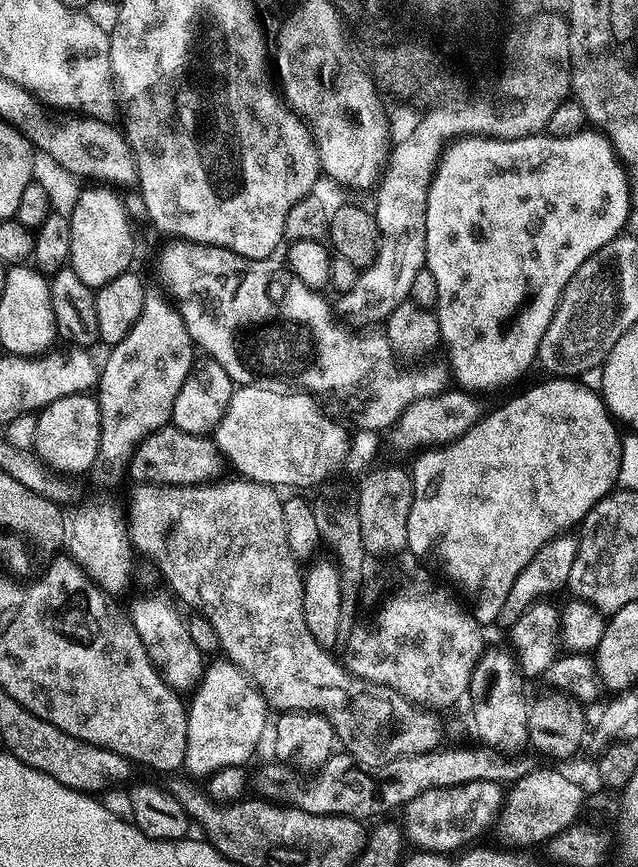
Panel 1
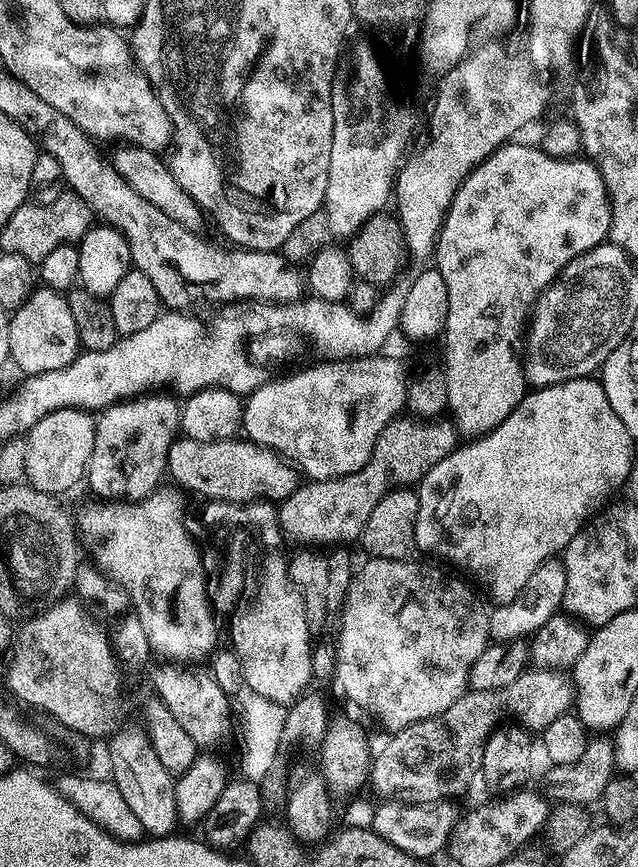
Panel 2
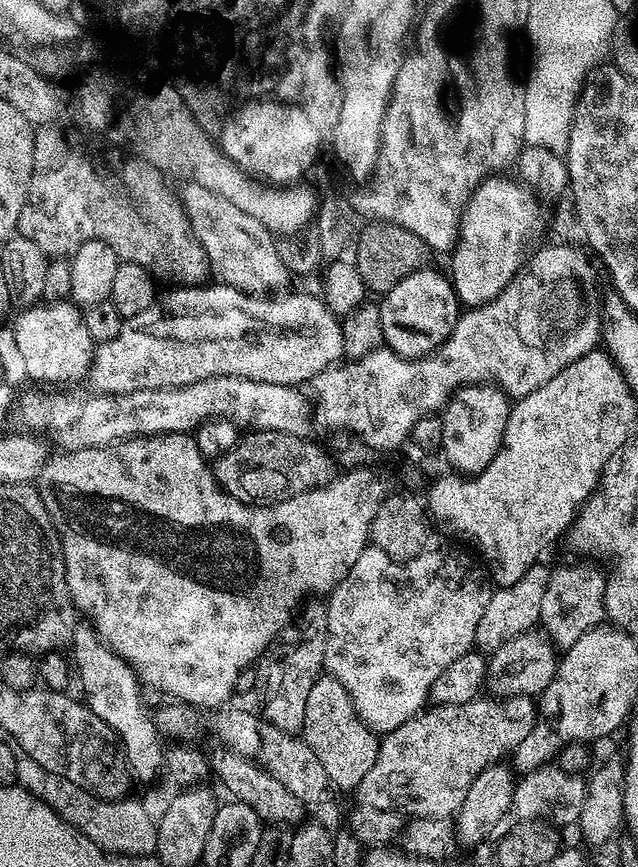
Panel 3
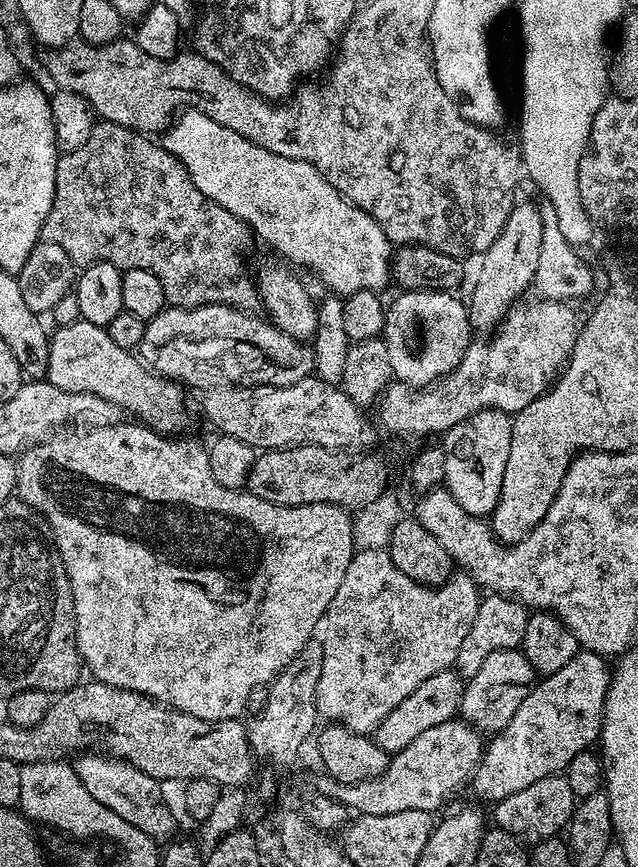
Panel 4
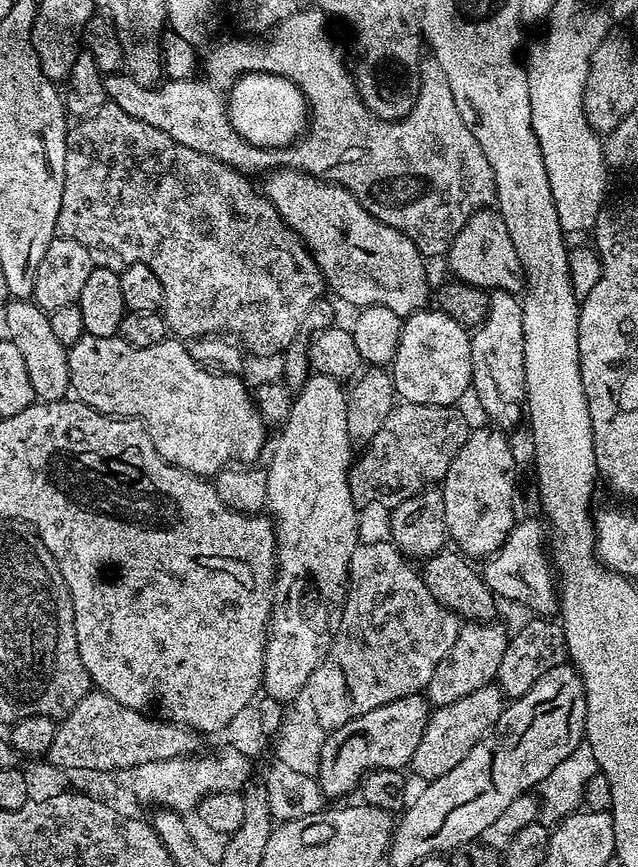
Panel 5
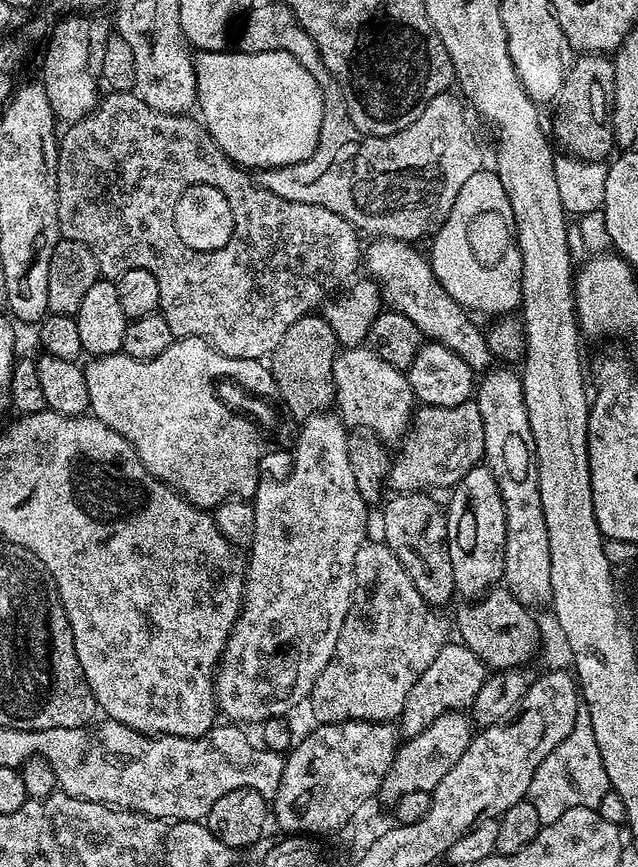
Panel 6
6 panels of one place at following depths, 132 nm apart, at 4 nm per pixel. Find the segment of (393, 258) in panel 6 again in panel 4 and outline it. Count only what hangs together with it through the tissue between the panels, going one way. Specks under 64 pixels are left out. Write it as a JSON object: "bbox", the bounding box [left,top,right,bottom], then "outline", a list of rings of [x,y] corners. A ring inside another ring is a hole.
{"bbox":[163,109,394,298],"outline":[[[196,109],[185,111],[183,116],[188,124],[173,123],[163,133],[164,148],[178,157],[194,186],[198,186],[206,198],[218,202],[218,206],[230,210],[230,214],[244,221],[259,239],[261,236],[280,255],[277,257],[293,265],[301,264],[301,269],[316,272],[329,293],[341,298],[353,296],[356,292],[379,293],[380,288],[390,284],[394,255],[392,241],[373,216],[366,214],[357,204],[350,203],[337,188],[330,186],[330,182],[326,182],[323,174],[310,166],[310,162],[282,158],[282,154],[274,154],[250,143],[242,138],[242,134],[222,126],[222,122],[214,122],[214,118]]]}

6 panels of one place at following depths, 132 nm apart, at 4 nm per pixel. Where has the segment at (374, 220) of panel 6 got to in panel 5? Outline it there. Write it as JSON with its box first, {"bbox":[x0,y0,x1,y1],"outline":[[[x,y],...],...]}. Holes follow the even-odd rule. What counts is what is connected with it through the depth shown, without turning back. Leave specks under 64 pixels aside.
{"bbox":[104,10,496,257],"outline":[[[301,10],[290,18],[281,20],[271,29],[267,38],[244,38],[248,40],[213,43],[207,49],[209,52],[205,56],[203,53],[202,56],[202,72],[208,75],[209,81],[200,81],[200,78],[165,79],[147,88],[127,74],[112,74],[104,81],[107,99],[126,110],[130,118],[138,118],[138,122],[146,122],[162,130],[162,134],[170,134],[174,142],[182,142],[182,146],[190,146],[190,150],[198,150],[198,154],[206,154],[222,162],[241,176],[260,178],[269,172],[276,172],[279,168],[293,168],[295,172],[305,172],[318,180],[341,184],[371,216],[406,234],[406,238],[414,242],[421,256],[443,257],[473,212],[495,201],[496,183],[490,170],[490,162],[486,162],[486,154],[482,154],[482,146],[478,146],[478,138],[470,134],[466,122],[462,122],[462,114],[458,114],[458,106],[454,106],[454,94],[450,90],[450,82],[446,82],[442,66],[435,58],[423,61],[420,70],[420,93],[416,105],[412,107],[410,114],[406,114],[401,120],[379,120],[375,114],[364,114],[362,110],[338,110],[338,86],[334,66],[346,59],[346,53],[336,45],[335,38],[328,33],[329,21],[325,13],[319,10],[311,11]],[[245,72],[272,72],[275,76],[285,76],[298,86],[308,104],[308,123],[304,135],[296,143],[287,144],[284,148],[263,148],[246,142],[234,130],[234,126],[228,120],[227,111],[222,107],[221,97],[220,100],[216,97],[212,84],[216,88],[227,90]]]}

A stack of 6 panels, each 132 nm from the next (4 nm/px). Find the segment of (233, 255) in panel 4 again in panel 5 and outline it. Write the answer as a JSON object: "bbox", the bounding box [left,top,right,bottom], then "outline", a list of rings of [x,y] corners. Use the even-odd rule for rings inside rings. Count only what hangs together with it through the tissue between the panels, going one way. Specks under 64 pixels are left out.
{"bbox":[56,102,326,357],"outline":[[[111,102],[104,103],[96,112],[77,119],[69,127],[66,138],[68,153],[64,159],[64,185],[62,186],[62,210],[58,210],[56,223],[59,235],[66,240],[80,243],[90,253],[93,265],[97,268],[109,268],[121,273],[124,269],[141,264],[150,266],[154,274],[158,274],[158,282],[162,282],[164,307],[162,315],[168,323],[169,333],[173,337],[193,342],[200,337],[219,337],[223,334],[233,341],[239,342],[247,351],[256,356],[279,357],[285,348],[289,348],[301,335],[306,314],[310,314],[310,306],[325,295],[326,285],[320,267],[309,252],[304,241],[294,229],[288,227],[278,210],[270,203],[263,191],[252,189],[253,181],[247,176],[227,168],[222,162],[210,158],[206,154],[198,154],[198,150],[190,150],[190,146],[182,146],[182,142],[174,142],[170,134],[162,134],[154,126],[146,122],[138,122],[138,118],[130,118],[126,110],[122,110]]]}

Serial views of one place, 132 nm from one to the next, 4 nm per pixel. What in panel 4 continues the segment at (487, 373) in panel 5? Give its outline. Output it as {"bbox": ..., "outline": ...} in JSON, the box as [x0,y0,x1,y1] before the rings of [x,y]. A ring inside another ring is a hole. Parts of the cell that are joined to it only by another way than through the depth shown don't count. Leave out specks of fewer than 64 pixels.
{"bbox":[467,203,544,334],"outline":[[[535,203],[512,205],[512,213],[502,226],[502,234],[479,257],[480,269],[476,272],[476,281],[472,284],[472,297],[467,297],[468,320],[473,329],[480,334],[488,334],[499,328],[508,313],[517,307],[520,295],[529,291],[538,269],[538,256],[544,238],[543,220]]]}

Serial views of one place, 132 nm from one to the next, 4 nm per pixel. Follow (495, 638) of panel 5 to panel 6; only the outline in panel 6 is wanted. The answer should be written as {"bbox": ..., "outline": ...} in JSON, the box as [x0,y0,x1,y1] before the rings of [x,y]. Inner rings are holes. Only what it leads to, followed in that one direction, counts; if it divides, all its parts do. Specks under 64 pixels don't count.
{"bbox":[398,642,486,738],"outline":[[[445,642],[442,650],[438,650],[438,658],[426,666],[422,678],[414,682],[414,690],[410,690],[410,698],[406,698],[406,706],[398,717],[398,731],[401,737],[407,738],[422,734],[430,722],[447,712],[464,712],[471,709],[478,690],[482,690],[486,679],[486,665],[462,642]]]}

